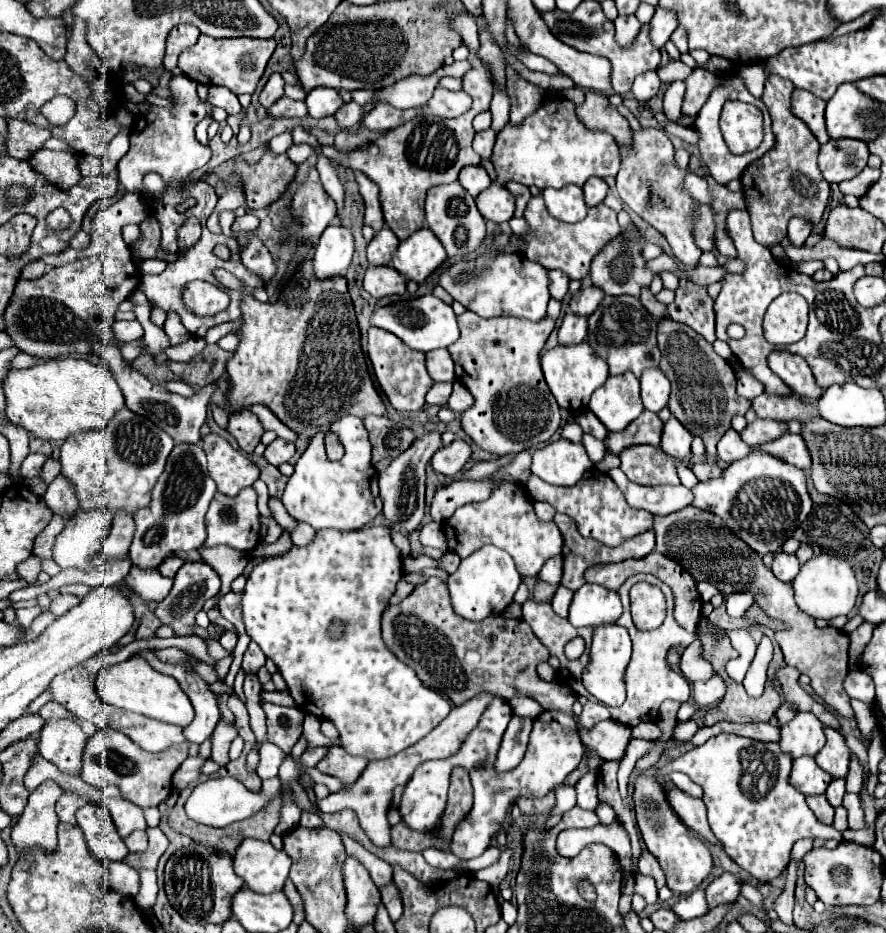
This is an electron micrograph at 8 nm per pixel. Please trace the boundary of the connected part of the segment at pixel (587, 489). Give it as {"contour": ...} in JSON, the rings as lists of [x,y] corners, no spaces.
{"contour":[[[590,473],[588,479],[584,477],[574,487],[554,487],[554,485],[544,483],[536,475],[532,475],[526,483],[526,489],[536,501],[546,501],[558,513],[564,513],[570,519],[574,519],[580,535],[596,539],[596,541],[604,543],[606,547],[618,547],[626,539],[632,539],[644,531],[652,529],[654,515],[650,515],[648,511],[628,507],[624,493],[616,487],[616,483],[612,483],[612,479],[606,473]]]}

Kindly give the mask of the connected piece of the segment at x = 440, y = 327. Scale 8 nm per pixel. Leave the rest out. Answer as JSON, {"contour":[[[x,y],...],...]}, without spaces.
{"contour":[[[424,295],[412,301],[398,301],[394,305],[382,307],[372,315],[370,321],[374,327],[386,329],[390,333],[394,333],[396,337],[400,337],[408,347],[418,349],[418,351],[432,351],[432,349],[440,349],[440,347],[448,347],[452,345],[460,331],[456,325],[456,315],[452,311],[450,305],[446,305],[442,299],[438,299],[436,295]]]}

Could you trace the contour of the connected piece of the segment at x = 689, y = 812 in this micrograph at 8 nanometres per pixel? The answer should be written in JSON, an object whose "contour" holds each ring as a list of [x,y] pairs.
{"contour":[[[668,789],[668,801],[670,805],[674,807],[674,811],[678,813],[678,817],[690,827],[694,829],[702,839],[710,841],[712,845],[720,847],[722,849],[722,843],[714,837],[712,829],[708,827],[708,821],[706,821],[706,807],[704,807],[704,801],[702,799],[692,799],[688,797],[682,789]]]}

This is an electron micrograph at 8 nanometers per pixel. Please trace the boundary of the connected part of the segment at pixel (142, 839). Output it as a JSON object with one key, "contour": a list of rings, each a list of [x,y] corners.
{"contour":[[[132,831],[132,835],[128,835],[128,839],[124,839],[124,843],[126,843],[126,847],[130,849],[130,853],[146,851],[146,847],[148,847],[146,831]]]}

